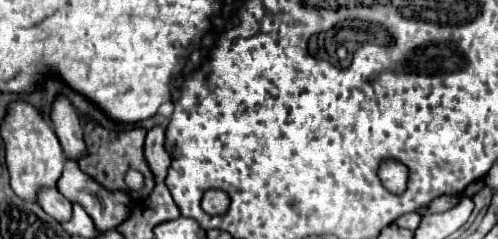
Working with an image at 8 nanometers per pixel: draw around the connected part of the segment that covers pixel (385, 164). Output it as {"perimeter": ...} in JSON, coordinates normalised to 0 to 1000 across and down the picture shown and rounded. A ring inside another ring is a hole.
{"perimeter":[[[775,665],[767,674],[763,690],[763,715],[759,715],[759,741],[767,757],[767,774],[791,808],[791,816],[803,816],[811,808],[815,791],[815,757],[819,757],[819,699],[795,665]]]}

